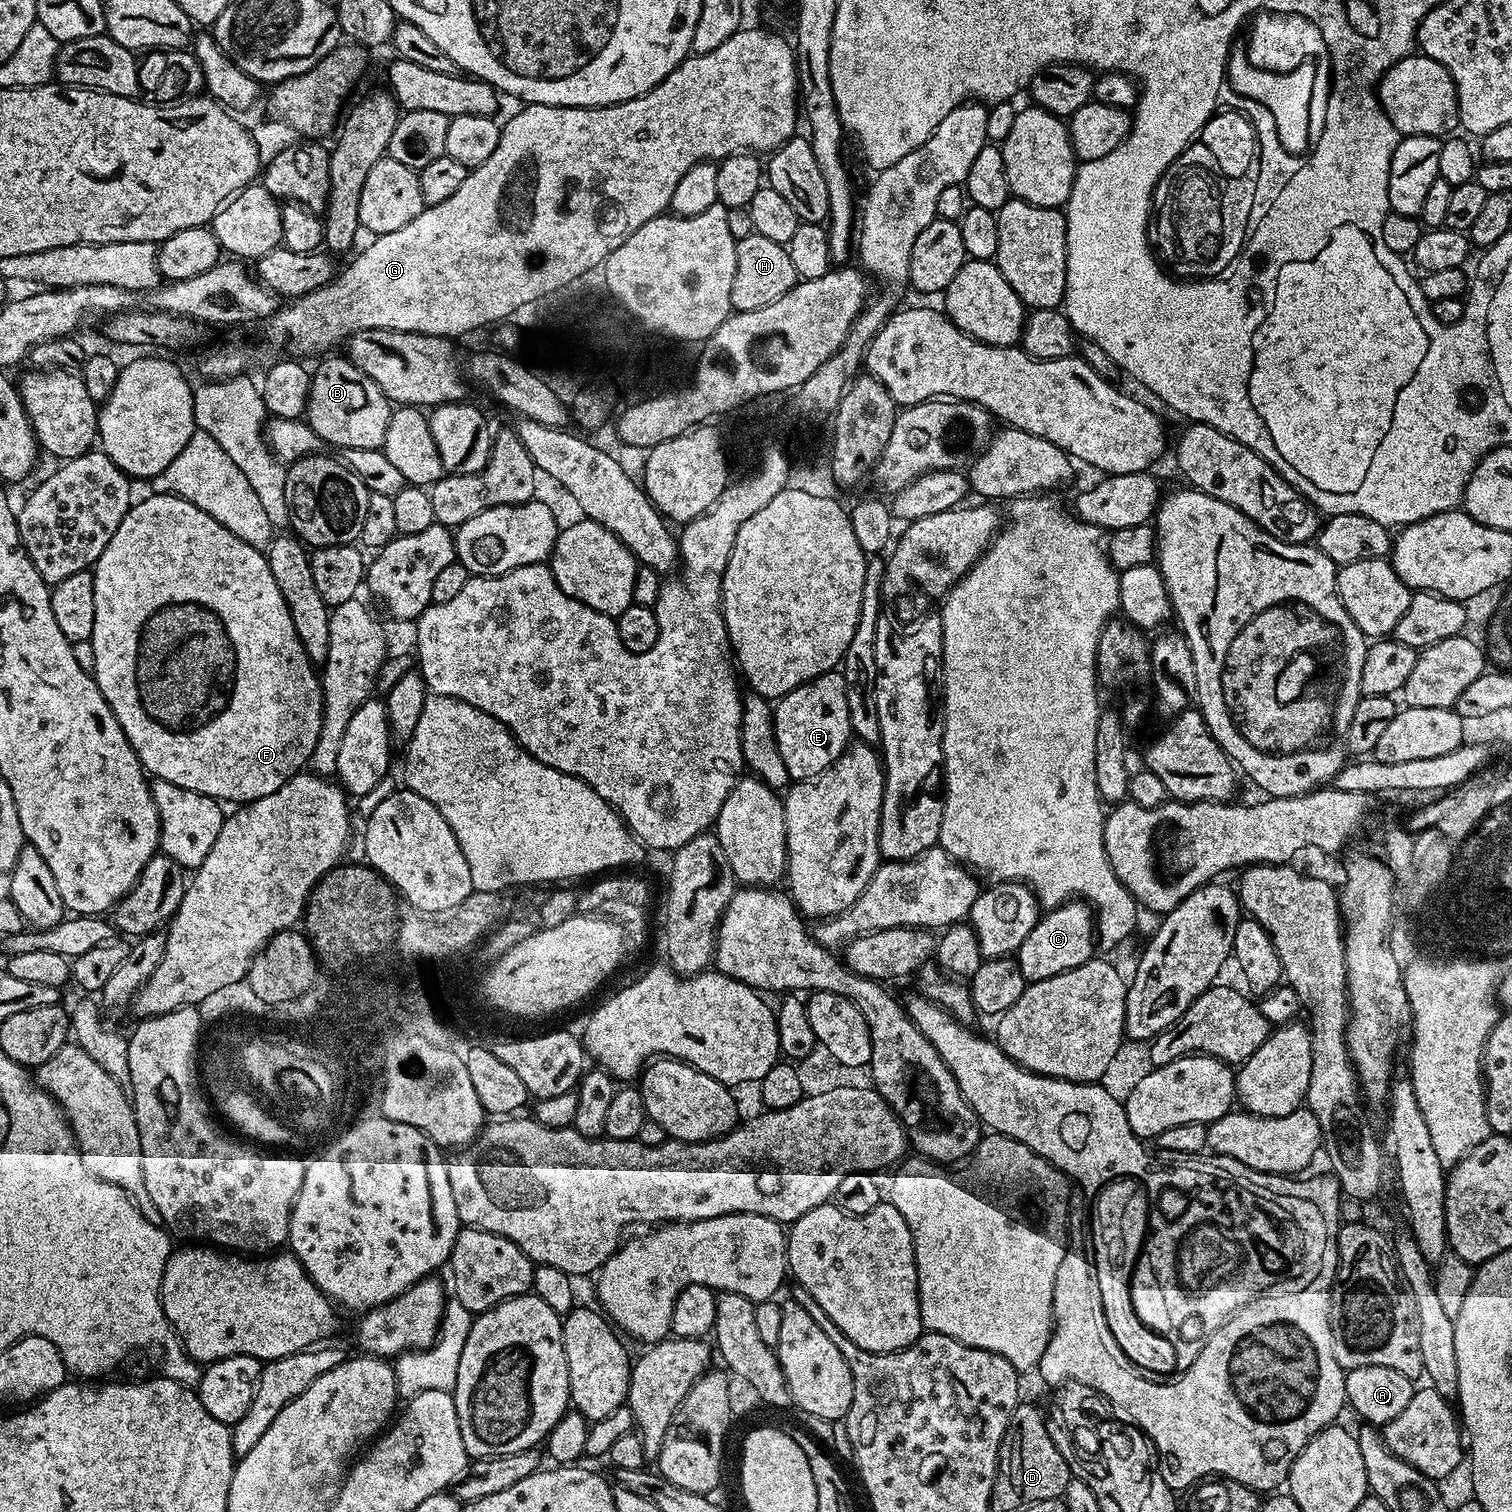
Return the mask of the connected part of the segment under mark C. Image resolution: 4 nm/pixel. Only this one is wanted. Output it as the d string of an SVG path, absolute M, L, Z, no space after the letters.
M1077 898L1060 904L1057 908L1047 909L1034 930L1026 934L1026 942L1022 942L1014 959L1018 962L1025 981L1045 980L1054 978L1054 974L1074 970L1093 959L1092 944L1094 948L1094 912L1085 901Z

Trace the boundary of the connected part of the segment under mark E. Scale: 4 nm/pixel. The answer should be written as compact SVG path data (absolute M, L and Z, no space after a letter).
M833 670L822 674L779 697L774 704L774 719L778 754L782 754L782 762L786 762L786 770L793 781L808 780L822 770L826 770L844 753L844 749L848 747L854 736L850 722L850 706L846 702L846 682L843 671Z

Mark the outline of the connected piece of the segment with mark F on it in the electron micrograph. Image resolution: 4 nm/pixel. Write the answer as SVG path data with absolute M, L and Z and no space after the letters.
M148 494L145 500L137 499L129 508L126 518L122 518L122 526L114 530L110 546L102 550L92 577L94 630L91 641L94 646L96 684L102 690L110 710L114 710L114 718L118 718L118 726L122 726L130 746L134 746L145 773L174 786L213 796L218 801L233 800L233 805L243 806L249 800L274 794L274 790L278 790L309 763L323 718L321 677L306 650L302 650L302 642L298 638L298 630L294 630L290 610L286 602L282 602L278 582L274 582L268 557L261 549L250 546L242 542L242 538L230 534L230 530L226 530L222 522L210 518L206 510L198 510L194 502L184 500L181 496Z

